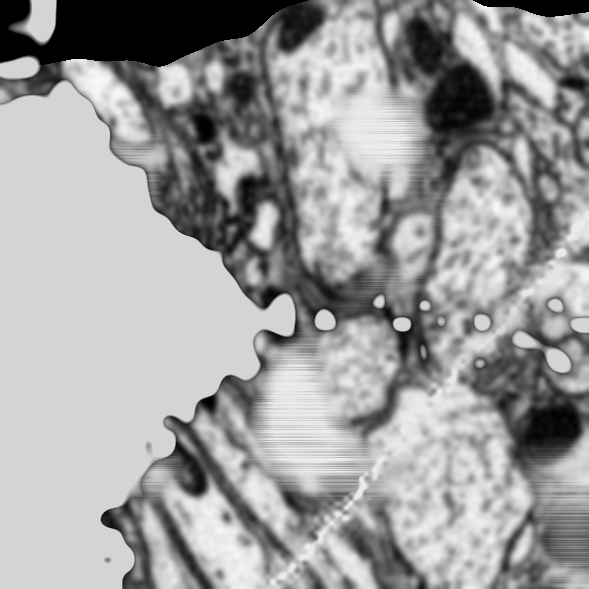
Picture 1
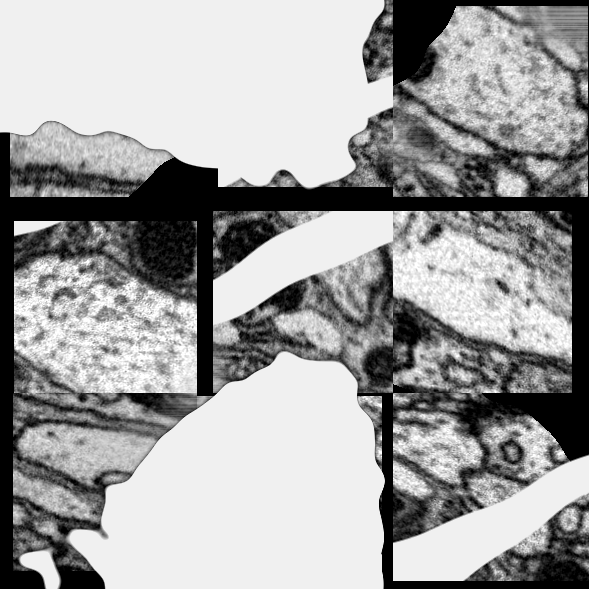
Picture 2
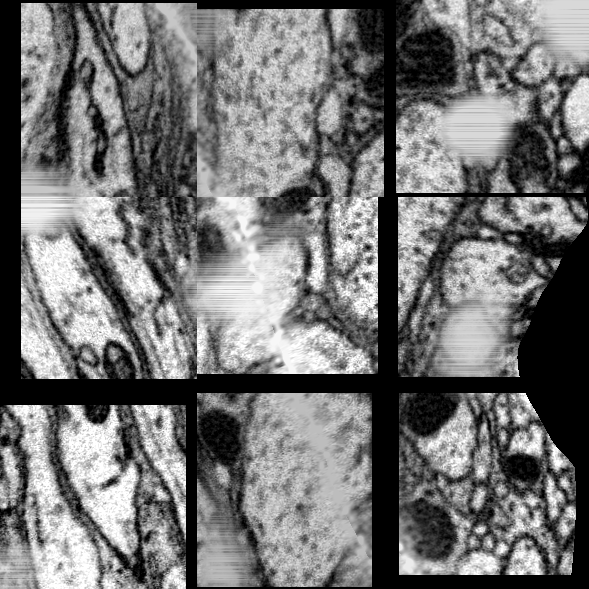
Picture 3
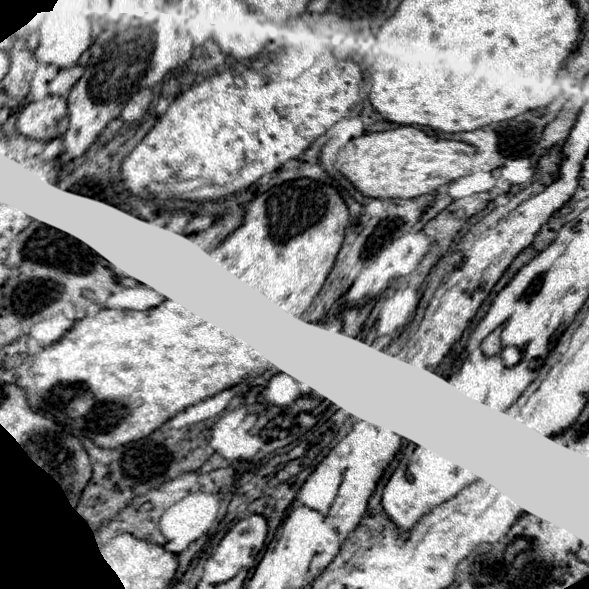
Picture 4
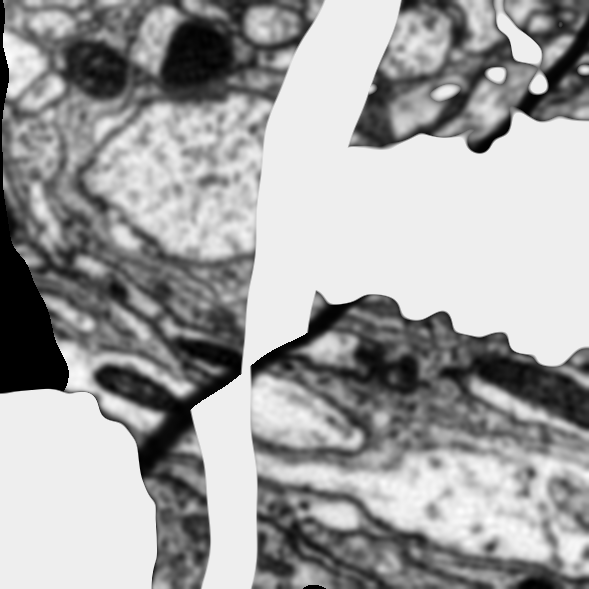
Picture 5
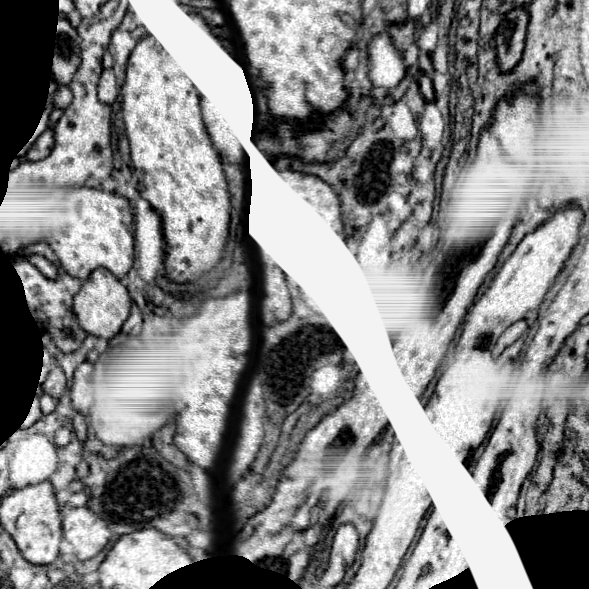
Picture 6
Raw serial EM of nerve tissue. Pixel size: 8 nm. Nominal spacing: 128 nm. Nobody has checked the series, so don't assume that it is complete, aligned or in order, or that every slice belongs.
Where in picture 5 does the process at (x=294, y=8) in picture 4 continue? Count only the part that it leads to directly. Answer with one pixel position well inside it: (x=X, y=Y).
(x=266, y=25)

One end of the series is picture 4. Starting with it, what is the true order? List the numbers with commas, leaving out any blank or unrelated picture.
4, 3, 1, 6, 2, 5

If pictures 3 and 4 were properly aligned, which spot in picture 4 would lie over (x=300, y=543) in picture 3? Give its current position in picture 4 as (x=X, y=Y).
(x=510, y=33)

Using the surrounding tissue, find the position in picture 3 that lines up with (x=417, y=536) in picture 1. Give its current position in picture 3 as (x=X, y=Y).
(x=268, y=501)

